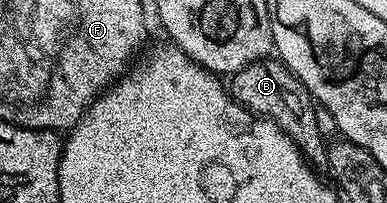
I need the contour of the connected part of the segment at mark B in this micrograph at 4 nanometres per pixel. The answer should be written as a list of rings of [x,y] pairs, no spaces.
[[[265,59],[250,63],[250,67],[242,67],[242,71],[231,74],[230,92],[236,102],[243,105],[249,113],[263,120],[273,121],[300,148],[301,155],[309,165],[327,166],[329,146],[326,144],[326,136],[318,131],[315,114],[317,103],[308,88],[284,66],[283,61]]]

